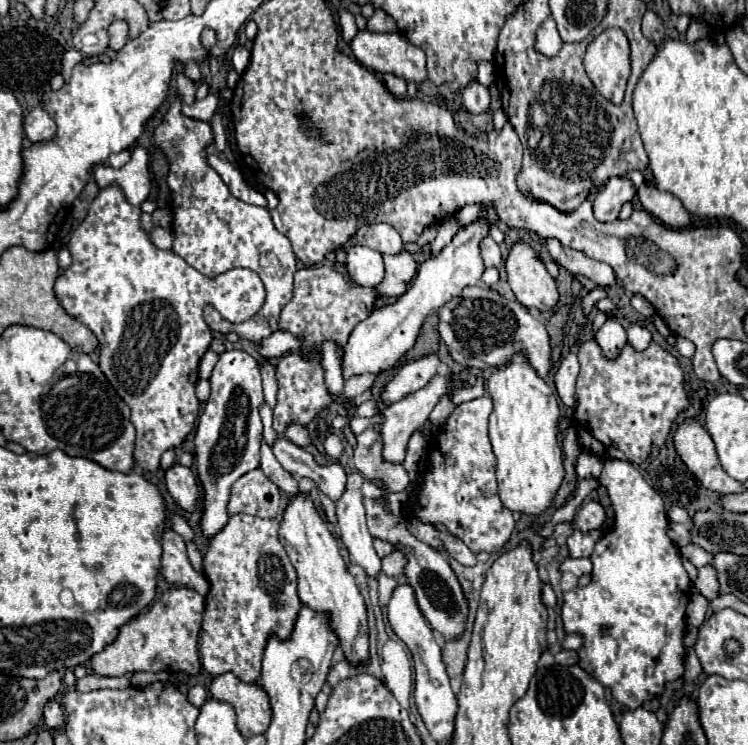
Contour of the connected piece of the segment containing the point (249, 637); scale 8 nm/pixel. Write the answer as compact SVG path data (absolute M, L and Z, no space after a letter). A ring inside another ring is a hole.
M246 513L232 515L222 531L218 531L208 541L208 551L204 555L202 567L204 577L210 583L200 637L202 667L212 677L232 671L240 681L256 683L260 679L260 663L264 655L264 643L268 643L268 635L288 639L288 635L292 635L292 627L296 625L296 615L302 607L296 591L296 571L282 543L278 541L278 519L260 519Z

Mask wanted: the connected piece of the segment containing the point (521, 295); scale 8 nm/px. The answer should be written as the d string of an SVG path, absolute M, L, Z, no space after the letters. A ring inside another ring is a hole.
M516 243L510 249L506 273L516 301L520 301L526 309L544 313L556 307L560 297L558 287L530 245Z

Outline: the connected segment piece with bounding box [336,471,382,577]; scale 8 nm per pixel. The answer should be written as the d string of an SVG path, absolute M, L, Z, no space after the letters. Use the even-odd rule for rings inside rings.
M350 473L344 495L336 501L336 517L340 527L340 539L350 553L352 565L364 569L368 577L378 577L382 573L382 561L372 547L372 535L366 527L366 513L362 505L360 487L364 477L360 473Z

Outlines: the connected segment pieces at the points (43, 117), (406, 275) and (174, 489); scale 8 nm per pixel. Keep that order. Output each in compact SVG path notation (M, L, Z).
M36 107L28 113L24 121L24 133L32 143L52 141L56 137L56 123L50 119L50 115L42 107Z
M402 251L400 255L384 255L384 265L386 277L376 291L384 297L400 297L416 275L416 261L410 253Z
M172 465L166 471L166 487L176 505L180 505L184 511L196 511L198 499L200 499L200 487L194 477L194 473L188 467Z

